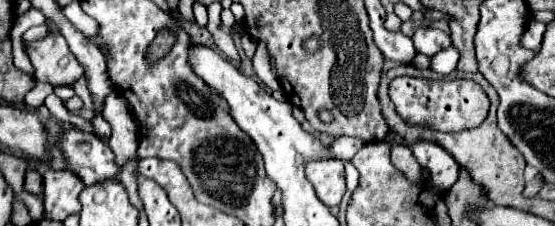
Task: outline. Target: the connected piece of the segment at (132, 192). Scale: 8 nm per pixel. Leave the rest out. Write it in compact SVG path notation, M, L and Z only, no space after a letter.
M135 161L127 163L123 167L123 171L119 173L119 179L123 181L123 185L127 187L127 193L129 193L129 199L131 203L137 207L137 209L143 209L143 203L139 199L139 193L137 193L137 179L135 179Z

